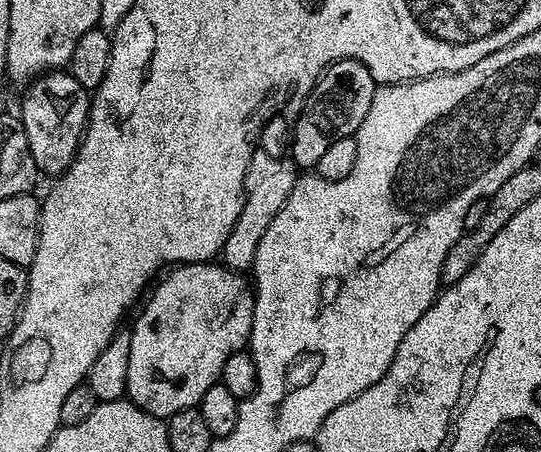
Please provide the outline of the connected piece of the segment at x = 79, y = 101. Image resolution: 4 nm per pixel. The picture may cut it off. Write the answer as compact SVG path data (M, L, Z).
M64 70L51 71L48 75L37 76L32 80L29 89L25 100L21 103L21 112L19 112L21 128L27 133L27 141L31 141L31 154L35 157L38 172L42 176L60 177L77 159L81 136L84 135L89 122L90 92L85 91L83 85L79 85L79 81L75 81L75 77Z

